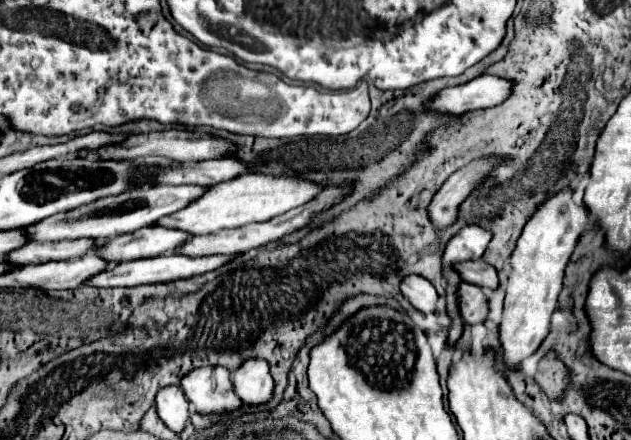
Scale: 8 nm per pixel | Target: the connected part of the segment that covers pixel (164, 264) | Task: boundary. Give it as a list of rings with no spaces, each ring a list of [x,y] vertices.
[[[170,253],[170,255],[150,257],[150,259],[124,261],[124,263],[118,263],[116,267],[112,267],[112,269],[108,269],[106,273],[100,273],[98,277],[90,279],[86,285],[94,285],[94,287],[136,287],[136,285],[144,285],[144,283],[170,283],[170,281],[176,281],[176,279],[188,279],[188,277],[194,277],[194,275],[204,275],[208,271],[220,269],[222,265],[234,261],[236,257],[240,257],[240,253],[208,255],[208,257],[188,257],[188,255],[180,255],[180,253]]]

